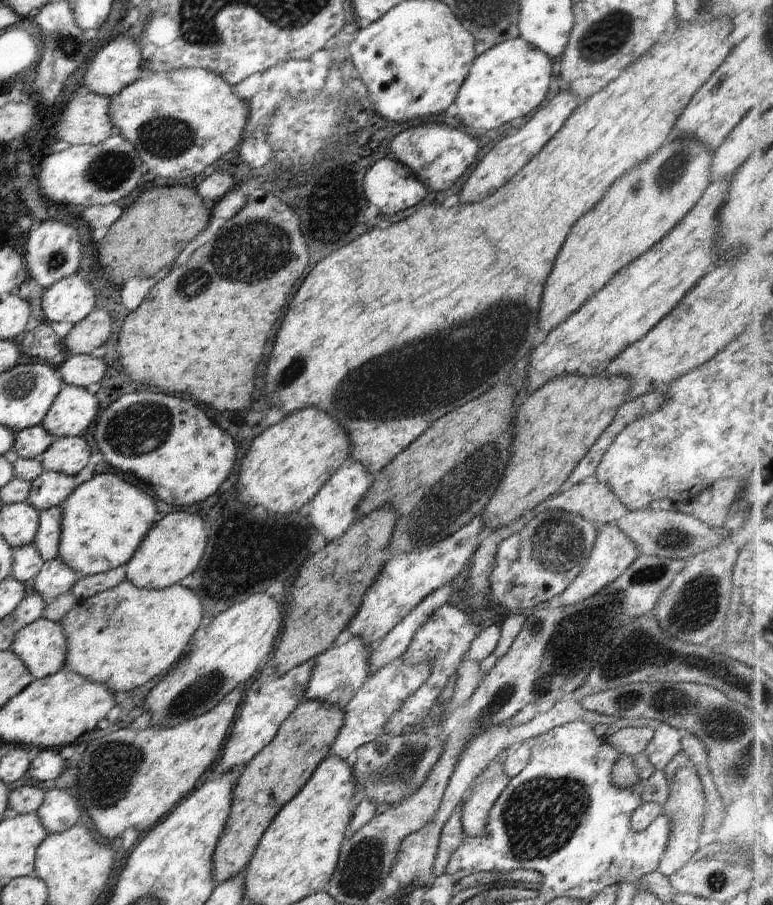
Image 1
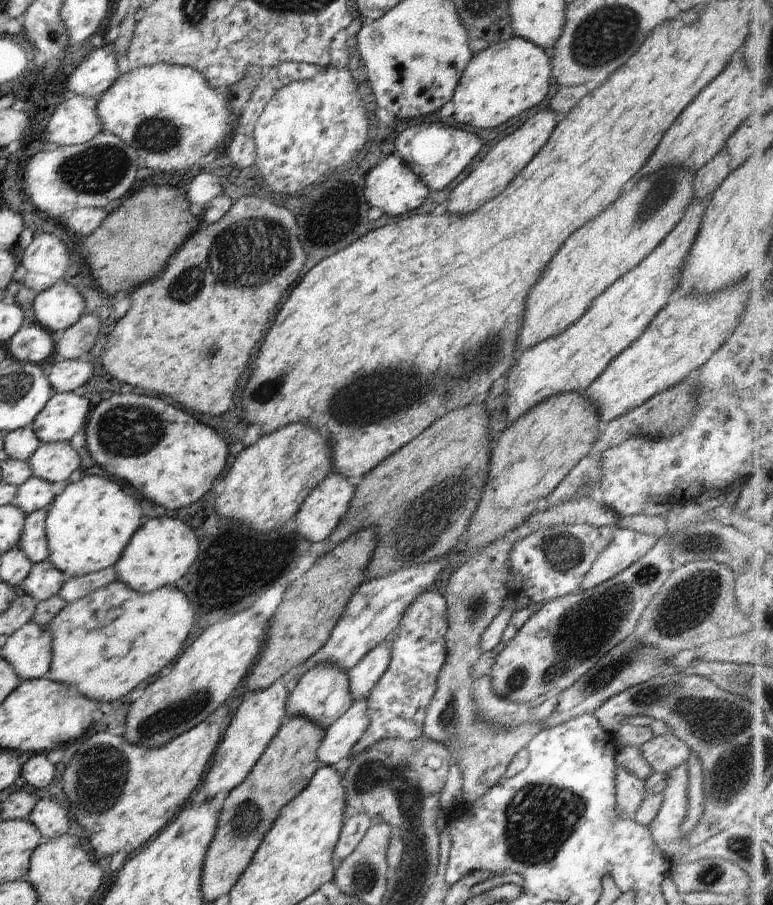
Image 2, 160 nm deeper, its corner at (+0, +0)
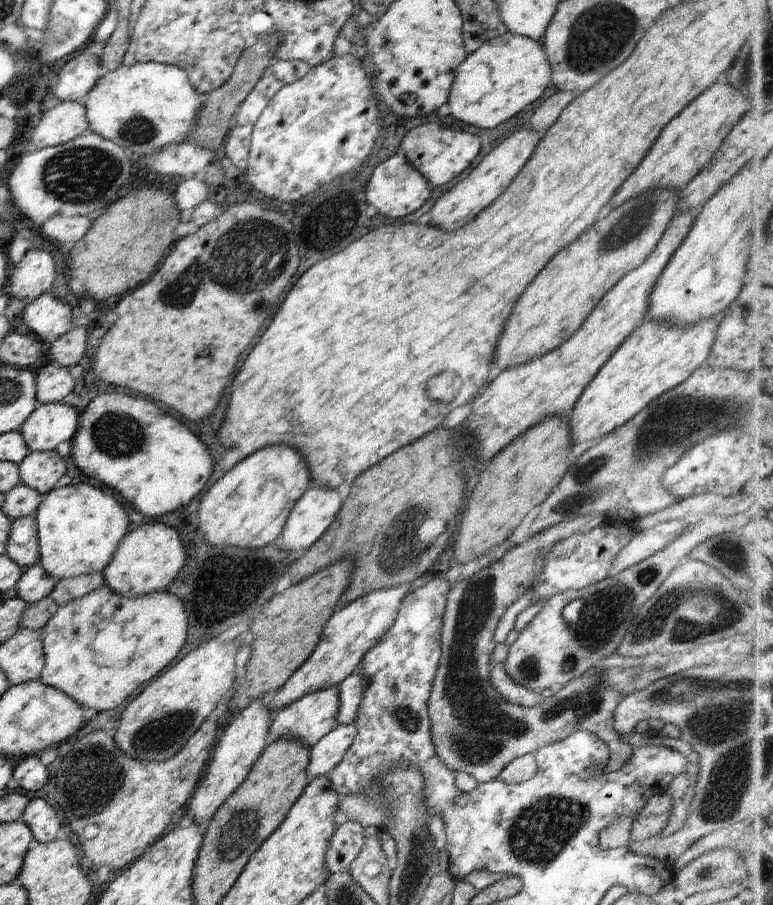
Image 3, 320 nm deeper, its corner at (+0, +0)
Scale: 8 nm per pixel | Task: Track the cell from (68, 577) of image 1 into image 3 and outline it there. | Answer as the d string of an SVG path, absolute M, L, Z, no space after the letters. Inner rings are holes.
M36 564L23 572L15 590L17 597L32 605L50 596L56 584L58 580L47 574L40 564Z

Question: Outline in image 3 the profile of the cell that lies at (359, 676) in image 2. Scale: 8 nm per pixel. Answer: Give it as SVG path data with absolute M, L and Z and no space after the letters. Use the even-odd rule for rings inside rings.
M355 671L348 676L339 686L338 695L340 706L336 714L337 725L352 724L356 719L362 696L364 696L365 679L364 674Z

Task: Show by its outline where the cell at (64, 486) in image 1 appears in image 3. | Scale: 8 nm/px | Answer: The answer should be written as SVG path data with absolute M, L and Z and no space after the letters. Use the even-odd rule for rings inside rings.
M20 484L5 494L1 512L12 520L19 520L29 515L35 515L40 502L42 502L42 494L38 490L28 488L26 484Z

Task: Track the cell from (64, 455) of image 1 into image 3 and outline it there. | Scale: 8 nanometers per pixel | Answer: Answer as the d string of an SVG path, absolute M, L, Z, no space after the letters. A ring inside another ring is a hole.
M55 450L30 452L19 465L21 484L46 495L67 472L65 458Z

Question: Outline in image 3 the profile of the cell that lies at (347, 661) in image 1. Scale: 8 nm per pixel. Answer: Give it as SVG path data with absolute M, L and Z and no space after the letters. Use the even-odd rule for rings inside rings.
M338 686L326 688L326 690L316 690L312 694L302 696L296 702L292 702L290 706L282 708L275 714L270 726L270 732L268 732L268 743L275 742L286 736L286 738L296 738L298 742L304 742L308 748L312 749L316 742L319 742L328 732L336 728L336 714L338 714L339 702Z

